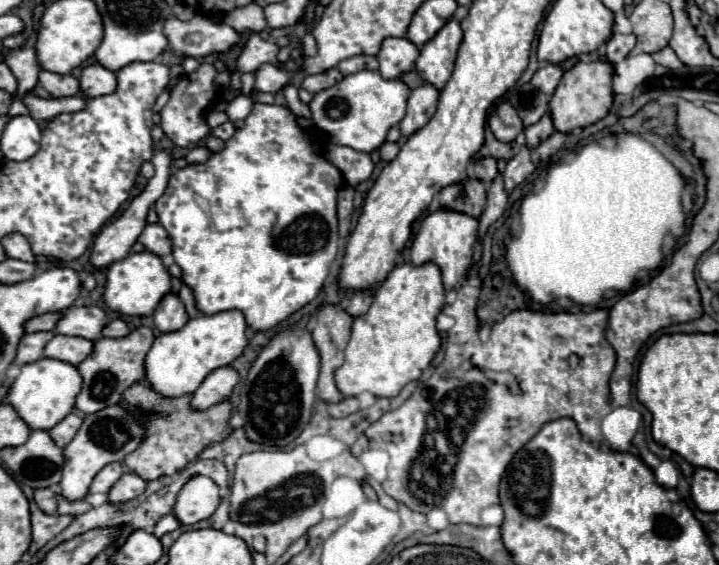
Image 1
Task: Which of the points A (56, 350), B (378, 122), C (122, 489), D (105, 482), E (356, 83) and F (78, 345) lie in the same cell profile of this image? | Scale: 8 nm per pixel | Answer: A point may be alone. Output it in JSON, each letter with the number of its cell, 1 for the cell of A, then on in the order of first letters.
{"A":1,"B":2,"C":3,"D":4,"E":2,"F":1}

